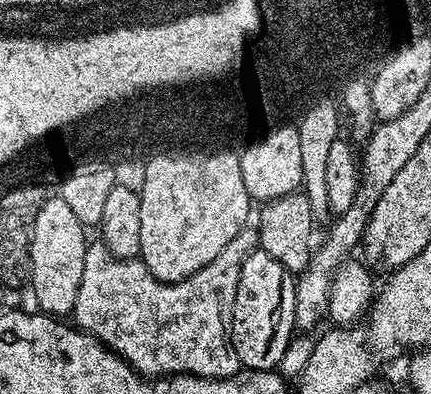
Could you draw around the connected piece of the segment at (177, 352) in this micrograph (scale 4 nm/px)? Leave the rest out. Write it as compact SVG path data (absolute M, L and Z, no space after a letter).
M246 226L219 255L211 258L203 270L191 274L186 280L174 284L165 284L140 258L119 260L109 253L104 243L90 243L85 250L83 262L83 282L79 282L79 294L75 298L75 306L71 320L83 332L97 337L102 344L123 357L135 371L146 378L188 374L191 376L233 376L242 371L239 358L229 341L229 323L233 317L235 306L235 290L239 290L239 274L243 262L258 247L258 229Z

